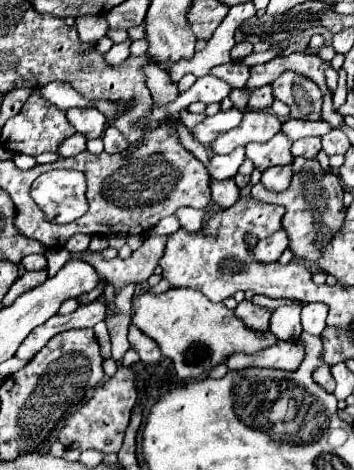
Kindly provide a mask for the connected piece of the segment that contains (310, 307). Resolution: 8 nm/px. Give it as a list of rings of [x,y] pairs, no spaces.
[[[307,304],[301,310],[301,326],[309,334],[319,336],[325,328],[325,318],[327,318],[327,306],[323,304]]]

